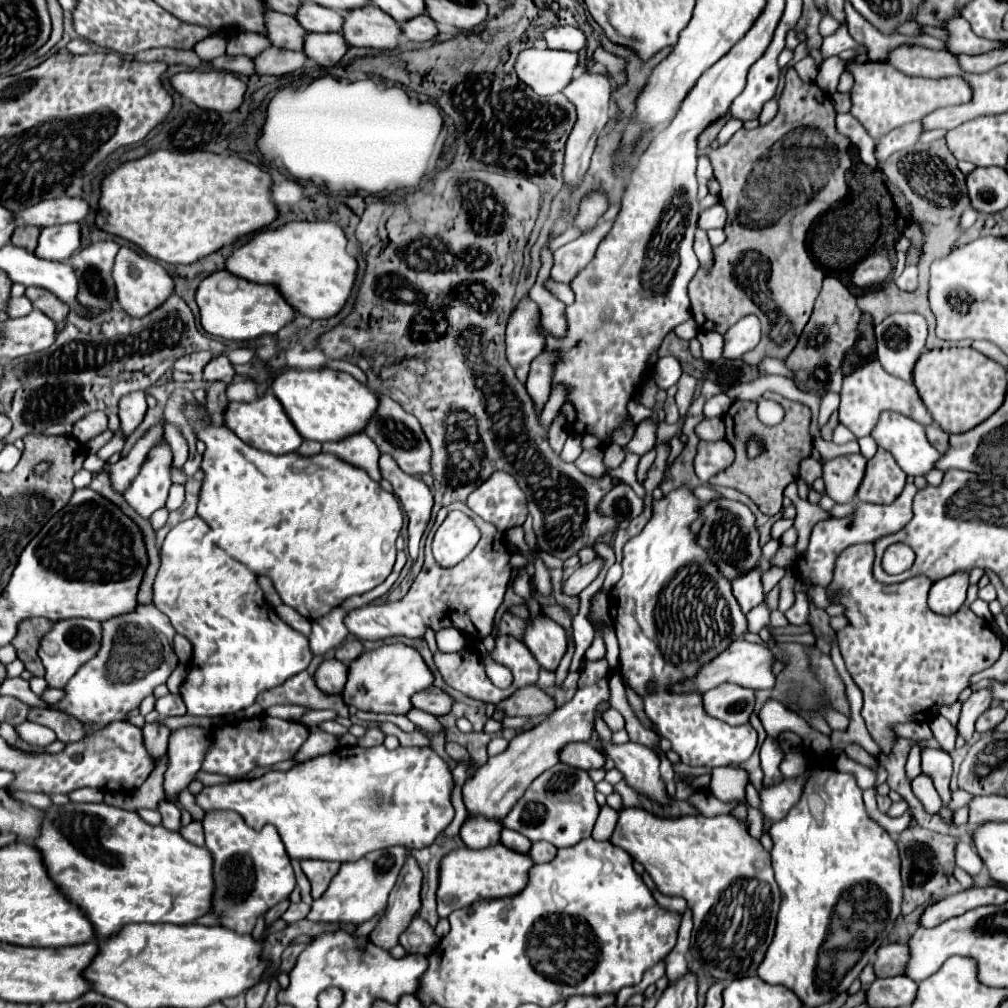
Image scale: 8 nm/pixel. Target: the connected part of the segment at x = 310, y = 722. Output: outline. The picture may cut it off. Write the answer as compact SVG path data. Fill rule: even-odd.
M308 710L300 722L304 722L308 728L316 728L320 722L324 720L334 720L336 718L336 712L334 710Z

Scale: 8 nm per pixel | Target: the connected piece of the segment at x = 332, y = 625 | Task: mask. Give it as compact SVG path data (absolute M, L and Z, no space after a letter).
M334 608L334 612L312 622L312 634L308 640L314 656L324 656L328 650L338 648L346 640L348 630L344 626L344 616L346 612L342 608Z

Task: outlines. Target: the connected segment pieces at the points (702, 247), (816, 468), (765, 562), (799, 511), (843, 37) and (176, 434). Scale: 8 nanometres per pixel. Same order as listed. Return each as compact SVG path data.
M704 230L696 232L696 242L694 242L694 252L702 264L702 268L706 268L706 272L710 272L710 266L714 264L712 258L712 244L708 242L708 236Z
M806 458L806 460L800 464L800 478L808 480L810 486L812 486L812 482L814 482L816 478L820 478L820 476L822 476L822 466L820 466L818 460Z
M770 540L764 548L762 548L762 572L766 572L766 570L770 570L772 568L772 564L770 564L770 560L774 558L774 554L776 554L776 548L780 546L780 540Z
M794 482L784 490L784 496L790 498L792 504L796 506L796 520L794 520L794 528L798 530L796 548L798 548L798 556L802 556L804 550L806 550L806 546L808 546L810 530L814 528L814 524L820 522L820 520L832 518L832 516L826 510L822 510L820 506L812 506L808 500L802 500L798 496L798 490L796 490L796 484Z
M842 24L838 32L834 32L832 36L826 36L824 38L824 44L820 48L820 54L822 54L822 60L826 60L826 58L838 56L842 50L850 50L850 48L862 50L862 46L858 42L854 42L854 38L848 34L846 24Z
M168 422L164 424L164 437L172 448L174 465L182 468L189 456L189 448L185 438L175 426Z

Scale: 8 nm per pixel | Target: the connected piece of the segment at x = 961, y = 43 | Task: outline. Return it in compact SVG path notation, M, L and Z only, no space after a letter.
M950 18L946 22L946 28L952 32L952 38L948 40L948 48L950 52L962 52L962 54L980 54L980 52L988 52L988 50L996 50L1000 48L998 42L974 36L970 24L966 24L966 20L962 18Z

